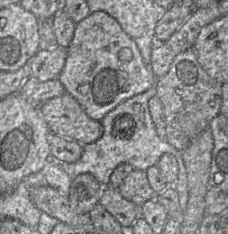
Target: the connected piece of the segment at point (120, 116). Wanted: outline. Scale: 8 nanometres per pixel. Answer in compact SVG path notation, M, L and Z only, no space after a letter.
M156 84L147 91L121 102L102 118L100 122L103 126L103 135L97 141L83 145L83 152L78 161L58 162L58 164L72 180L82 173L90 173L103 187L107 187L113 170L120 164L127 163L136 170L146 171L156 165L163 154L169 153L178 162L178 178L174 185L169 186L174 186L178 192L180 207L185 211L188 204L188 179L182 157L183 151L177 150L166 138L158 136L148 105L154 96L156 96Z

